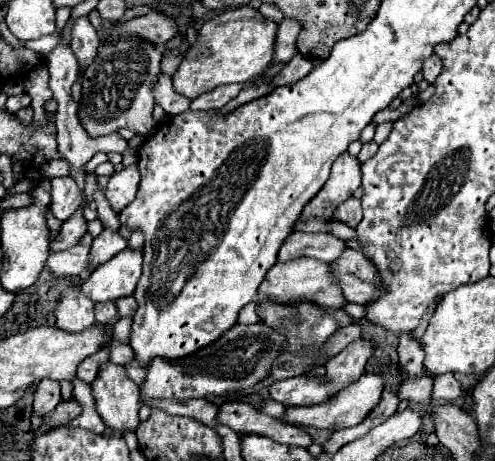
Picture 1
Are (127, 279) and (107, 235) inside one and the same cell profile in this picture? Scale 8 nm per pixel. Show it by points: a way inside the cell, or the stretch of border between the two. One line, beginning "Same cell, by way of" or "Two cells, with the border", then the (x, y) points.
Two cells, with the border (92, 271), (128, 247)

